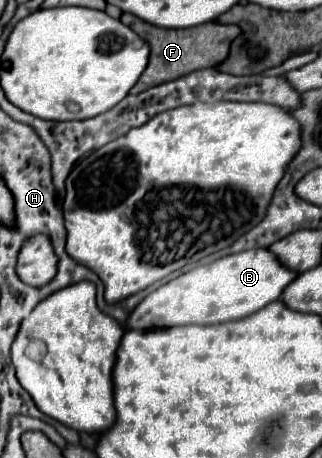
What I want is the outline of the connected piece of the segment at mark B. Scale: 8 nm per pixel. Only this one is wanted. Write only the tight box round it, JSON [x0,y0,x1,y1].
[126,248,296,330]

